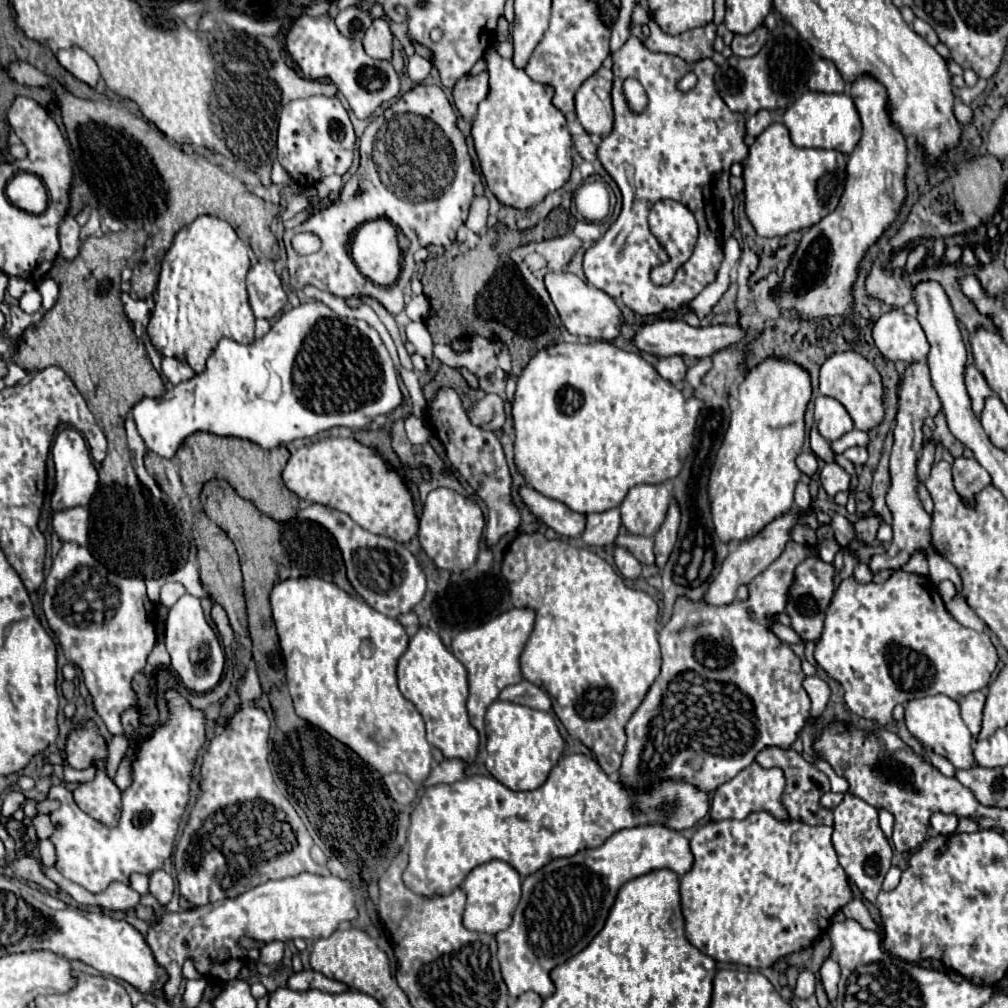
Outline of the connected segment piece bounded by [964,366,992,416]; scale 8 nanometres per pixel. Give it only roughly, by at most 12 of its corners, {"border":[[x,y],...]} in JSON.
{"border":[[974,366],[966,368],[968,394],[980,416],[992,388]]}

